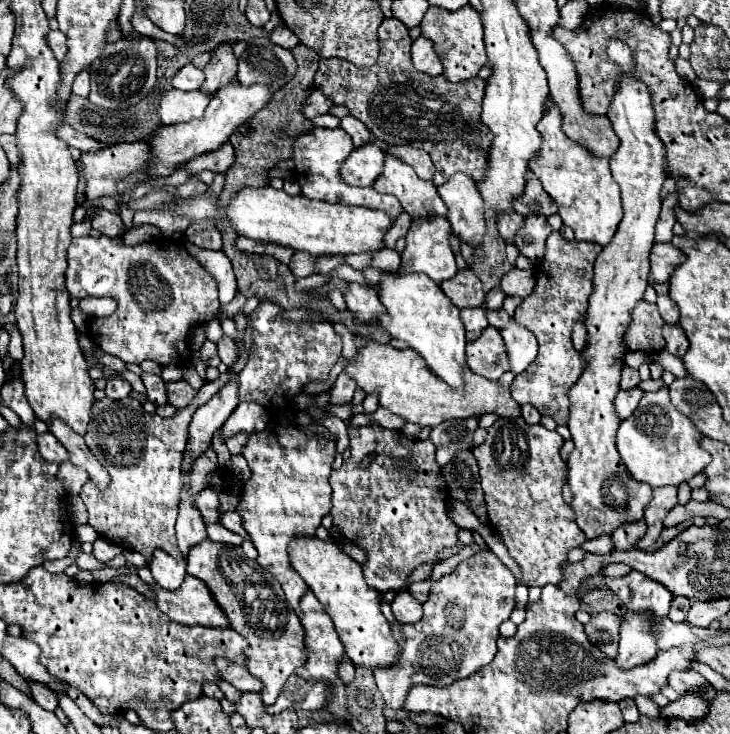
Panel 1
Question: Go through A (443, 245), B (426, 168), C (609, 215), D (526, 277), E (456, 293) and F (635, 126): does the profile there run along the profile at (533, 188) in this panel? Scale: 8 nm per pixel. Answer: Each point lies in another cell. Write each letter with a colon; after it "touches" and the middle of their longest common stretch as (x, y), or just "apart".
A: apart
B: apart
C: touches (545, 190)
D: apart
E: apart
F: apart

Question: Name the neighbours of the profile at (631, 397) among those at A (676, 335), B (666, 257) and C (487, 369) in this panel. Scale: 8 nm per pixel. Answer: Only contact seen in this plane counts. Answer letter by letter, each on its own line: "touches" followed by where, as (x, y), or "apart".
A: apart
B: apart
C: apart

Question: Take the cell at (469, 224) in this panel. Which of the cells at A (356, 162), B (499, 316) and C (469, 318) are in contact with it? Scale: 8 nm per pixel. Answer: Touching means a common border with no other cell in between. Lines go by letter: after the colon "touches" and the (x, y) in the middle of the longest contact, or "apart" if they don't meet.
A: apart
B: apart
C: apart

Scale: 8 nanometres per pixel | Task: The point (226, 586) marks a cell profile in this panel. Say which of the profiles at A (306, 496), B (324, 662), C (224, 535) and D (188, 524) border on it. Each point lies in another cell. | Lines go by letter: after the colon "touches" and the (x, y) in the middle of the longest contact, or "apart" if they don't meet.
A: touches (283, 591)
B: touches (302, 643)
C: touches (222, 542)
D: touches (194, 546)

